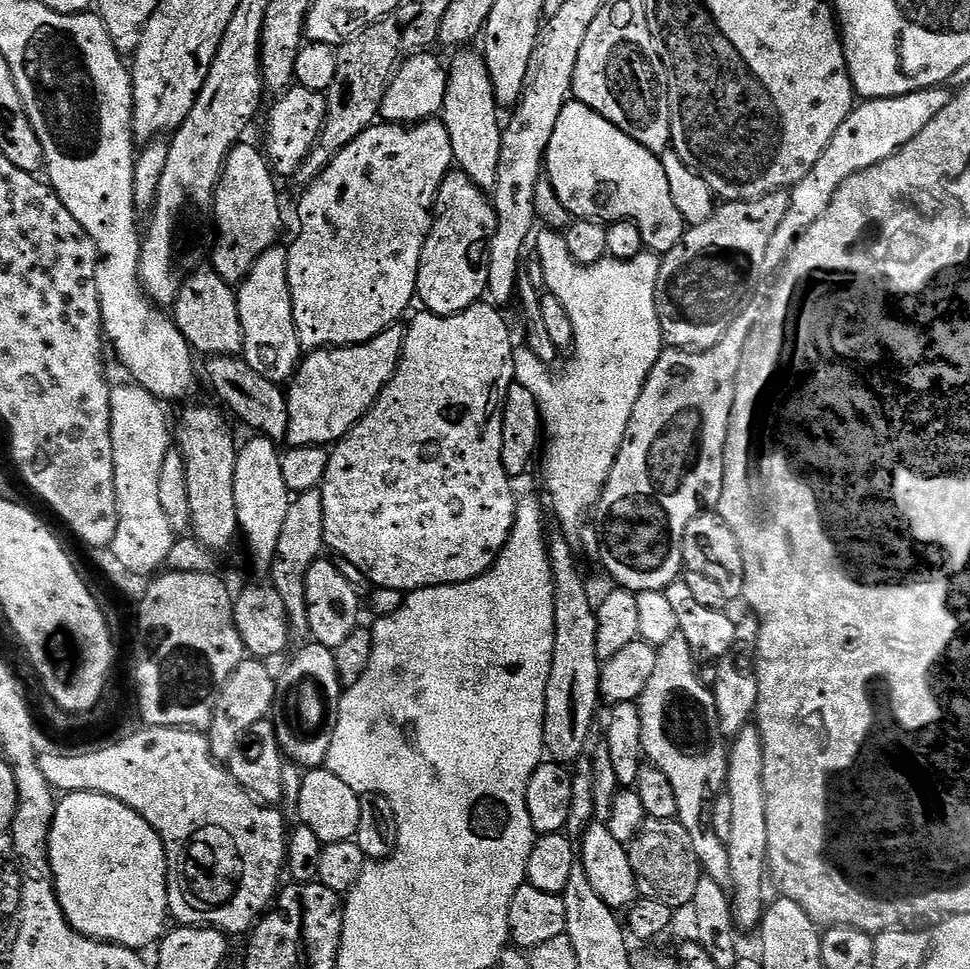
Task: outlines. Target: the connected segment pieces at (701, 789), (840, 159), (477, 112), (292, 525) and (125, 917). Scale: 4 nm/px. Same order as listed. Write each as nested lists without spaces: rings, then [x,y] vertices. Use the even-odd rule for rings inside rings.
[[[680,632],[670,642],[659,645],[658,666],[646,690],[642,690],[638,707],[642,718],[642,746],[647,763],[653,764],[674,786],[678,798],[678,819],[686,826],[694,854],[703,875],[727,885],[731,881],[728,845],[712,825],[712,804],[725,791],[728,783],[729,745],[720,729],[718,710],[712,689],[700,681],[698,665],[690,650],[690,642]]]
[[[937,86],[914,90],[901,96],[857,103],[846,122],[838,126],[838,134],[830,138],[830,146],[822,150],[822,158],[814,162],[814,170],[810,170],[810,174],[806,174],[806,178],[802,178],[802,182],[798,182],[790,190],[790,210],[786,210],[786,218],[782,218],[778,230],[774,230],[774,238],[770,238],[770,246],[766,250],[767,267],[779,269],[783,265],[800,235],[814,226],[814,222],[818,222],[822,214],[826,214],[838,186],[842,186],[846,178],[856,172],[868,170],[870,166],[886,163],[909,140],[918,138],[918,134],[922,134],[922,130],[926,130],[926,126],[930,126],[930,122],[934,122],[934,118],[938,118],[942,110],[946,110],[952,98],[953,93],[947,87]]]
[[[460,50],[447,65],[448,85],[442,122],[450,134],[450,146],[455,167],[485,190],[491,190],[498,178],[498,154],[502,150],[502,116],[498,111],[496,91],[488,67],[479,51]]]
[[[318,490],[295,493],[286,510],[286,522],[282,522],[278,550],[270,569],[271,587],[278,590],[278,595],[282,597],[282,604],[286,606],[288,625],[293,637],[309,635],[308,615],[306,614],[306,574],[312,563],[321,559],[325,548],[322,494]]]
[[[70,792],[61,795],[56,805],[52,829],[48,835],[48,857],[52,867],[52,877],[56,883],[56,897],[74,930],[78,930],[84,936],[89,936],[95,940],[104,940],[107,944],[121,944],[123,948],[133,950],[145,950],[144,948],[148,947],[151,949],[164,935],[166,931],[164,923],[169,923],[170,920],[168,911],[168,859],[164,853],[162,838],[158,838],[158,834],[152,829],[150,822],[146,822],[146,818],[142,818],[137,812],[130,810],[130,806],[126,806],[114,799],[113,796],[106,794]]]

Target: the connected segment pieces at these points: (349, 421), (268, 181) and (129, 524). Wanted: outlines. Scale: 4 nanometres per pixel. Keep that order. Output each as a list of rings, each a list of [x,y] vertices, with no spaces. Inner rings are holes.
[[[403,323],[391,324],[382,334],[370,338],[365,344],[349,344],[346,348],[318,348],[309,351],[301,359],[300,367],[292,375],[286,388],[288,398],[288,439],[291,447],[335,445],[341,440],[362,417],[374,406],[376,399],[382,394],[382,390],[390,382],[390,378],[396,373],[396,367],[400,361],[400,352],[404,348]]]
[[[247,142],[238,143],[232,147],[216,187],[216,197],[212,207],[216,249],[212,252],[210,267],[231,286],[239,285],[241,280],[247,278],[256,260],[280,240],[280,196],[276,193],[278,180],[268,164],[267,155],[257,145],[256,148]]]
[[[127,382],[128,384],[116,384],[113,385],[112,390],[111,390],[111,396],[110,396],[110,408],[111,408],[111,442],[113,443],[114,447],[114,488],[115,488],[115,502],[117,502],[117,509],[118,509],[118,528],[115,530],[115,536],[112,539],[112,543],[110,545],[110,554],[111,556],[116,559],[120,564],[125,565],[128,570],[132,571],[136,575],[144,575],[144,576],[150,576],[153,575],[158,569],[156,569],[160,564],[161,566],[167,561],[170,548],[173,546],[173,542],[176,539],[176,533],[174,532],[173,528],[170,526],[169,519],[166,518],[166,514],[163,513],[162,509],[162,502],[159,501],[159,475],[162,470],[162,462],[165,461],[165,456],[169,452],[172,446],[172,430],[171,427],[168,428],[168,422],[166,420],[166,414],[163,410],[165,408],[162,404],[161,401],[159,401],[156,396],[150,394],[149,391],[147,391],[144,387],[134,383],[134,382]]]

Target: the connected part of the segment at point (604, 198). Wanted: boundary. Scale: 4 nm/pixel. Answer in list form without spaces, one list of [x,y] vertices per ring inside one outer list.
[[[569,102],[558,114],[558,126],[554,126],[546,157],[546,177],[572,218],[629,220],[641,232],[643,247],[653,253],[674,250],[684,236],[686,225],[678,206],[674,206],[660,156],[584,104]]]

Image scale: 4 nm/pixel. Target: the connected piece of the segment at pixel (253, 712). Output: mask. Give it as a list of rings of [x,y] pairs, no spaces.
[[[245,658],[234,670],[234,674],[230,674],[226,686],[221,690],[212,725],[206,729],[210,750],[216,760],[226,762],[235,752],[241,751],[243,744],[240,743],[244,735],[247,737],[254,725],[269,719],[268,711],[276,700],[276,680],[268,667],[263,660]]]

